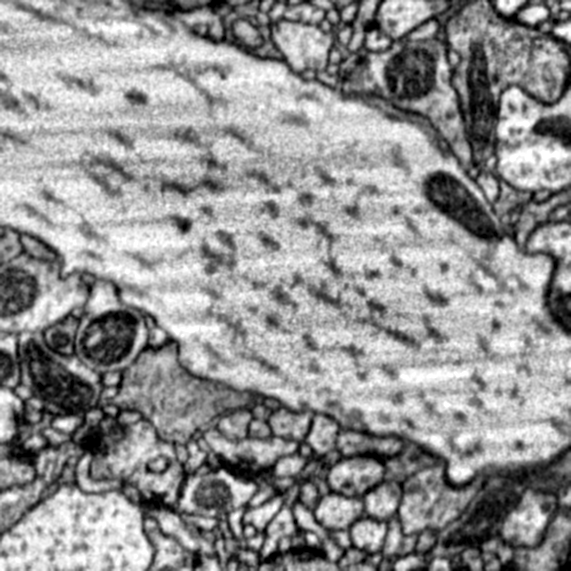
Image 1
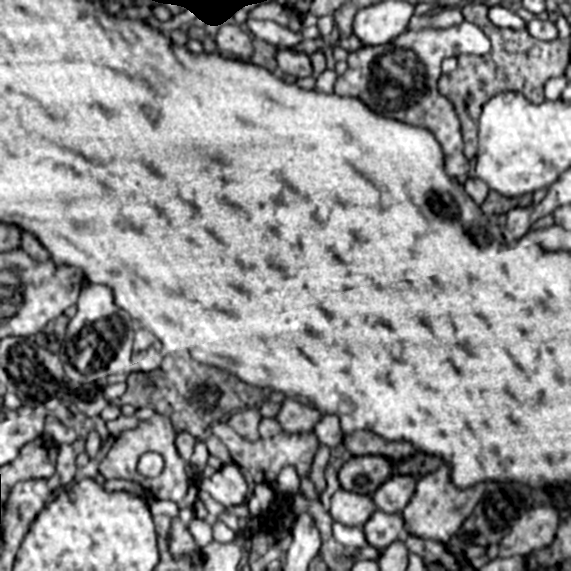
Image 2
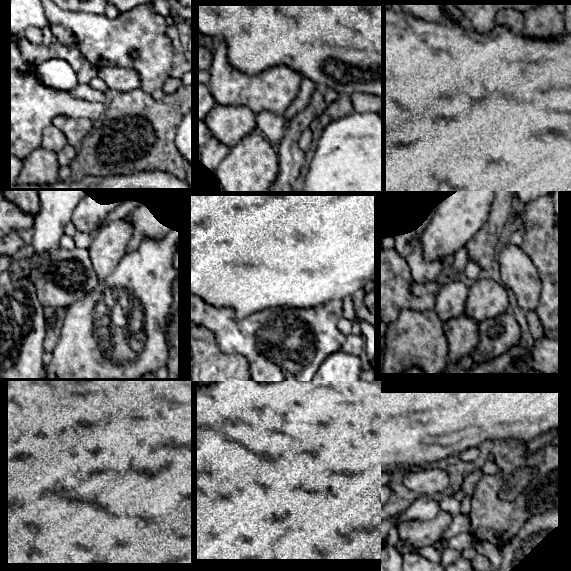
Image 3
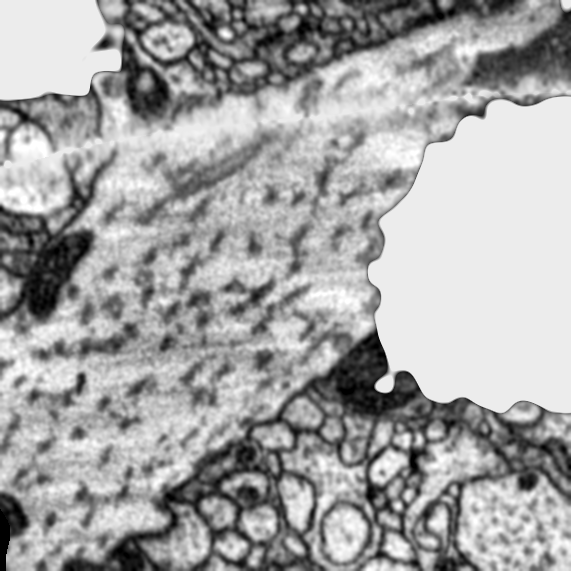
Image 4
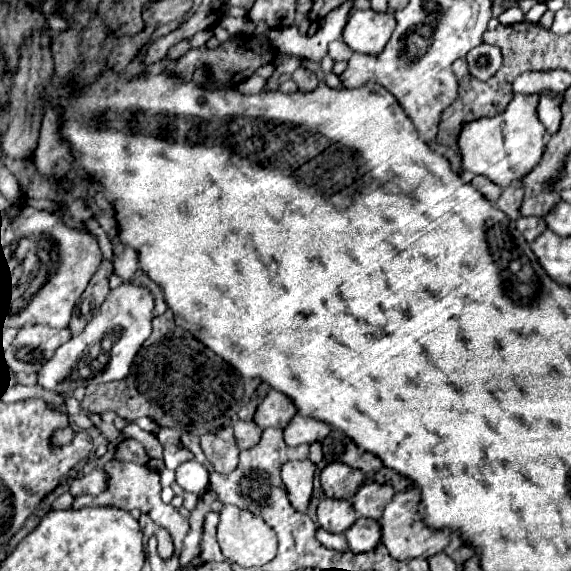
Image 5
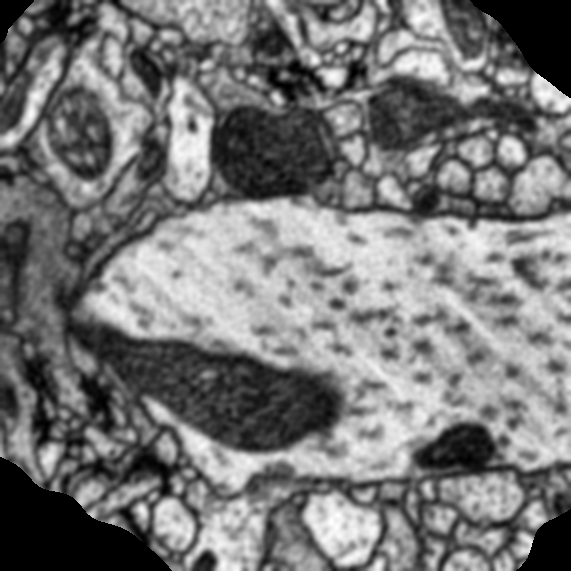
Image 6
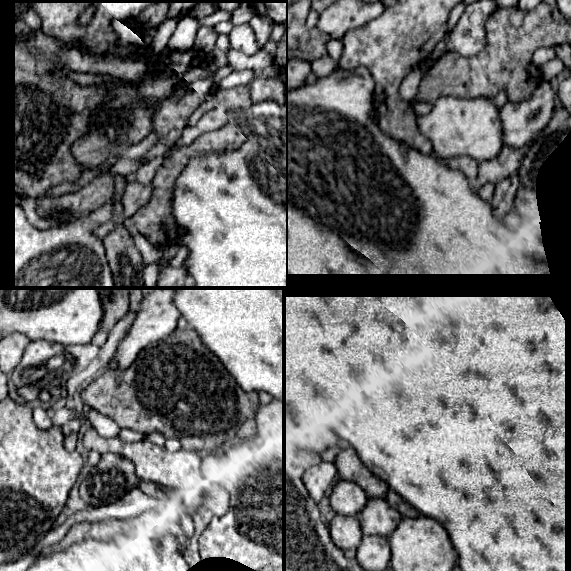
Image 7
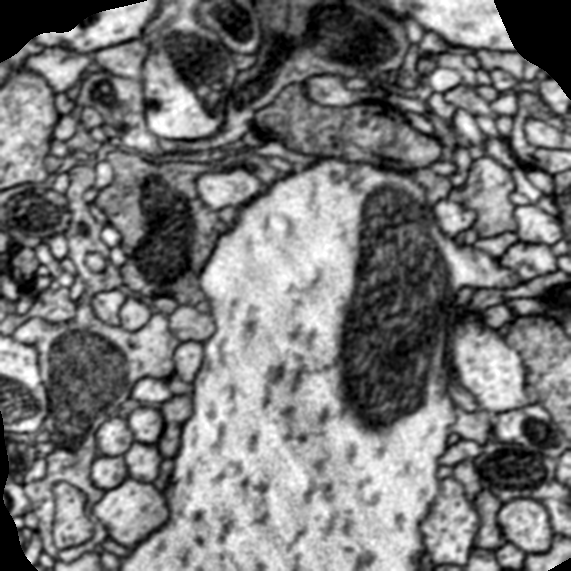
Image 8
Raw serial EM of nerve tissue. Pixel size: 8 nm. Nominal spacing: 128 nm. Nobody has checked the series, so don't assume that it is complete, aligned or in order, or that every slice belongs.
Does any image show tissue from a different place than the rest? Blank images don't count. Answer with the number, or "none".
none

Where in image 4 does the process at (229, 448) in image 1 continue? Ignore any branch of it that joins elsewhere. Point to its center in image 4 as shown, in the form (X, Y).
(334, 482)

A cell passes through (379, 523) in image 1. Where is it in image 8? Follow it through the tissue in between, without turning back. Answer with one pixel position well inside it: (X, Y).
(106, 472)

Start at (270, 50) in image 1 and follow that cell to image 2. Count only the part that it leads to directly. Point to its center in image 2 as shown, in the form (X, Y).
(268, 53)

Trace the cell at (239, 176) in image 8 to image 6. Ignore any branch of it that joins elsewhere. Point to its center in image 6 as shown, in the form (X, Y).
(188, 175)

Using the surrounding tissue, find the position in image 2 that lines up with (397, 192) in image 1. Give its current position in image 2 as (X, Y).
(384, 197)

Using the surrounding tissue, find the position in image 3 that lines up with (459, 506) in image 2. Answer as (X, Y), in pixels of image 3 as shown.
(396, 364)

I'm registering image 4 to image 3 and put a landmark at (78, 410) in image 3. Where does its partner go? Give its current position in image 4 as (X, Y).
(292, 346)

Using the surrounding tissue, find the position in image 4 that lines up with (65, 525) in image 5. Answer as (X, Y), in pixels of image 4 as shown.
(526, 492)

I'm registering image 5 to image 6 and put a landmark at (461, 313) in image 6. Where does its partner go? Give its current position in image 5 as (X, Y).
(435, 384)

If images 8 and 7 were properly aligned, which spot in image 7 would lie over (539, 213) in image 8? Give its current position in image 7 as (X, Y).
(332, 10)

